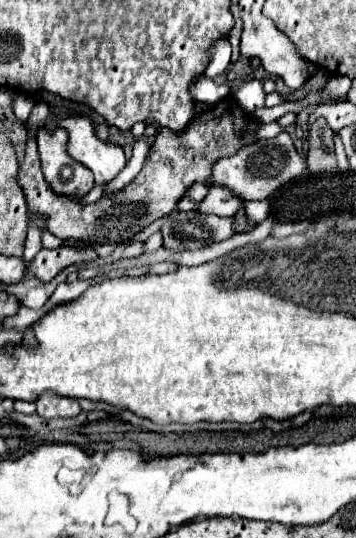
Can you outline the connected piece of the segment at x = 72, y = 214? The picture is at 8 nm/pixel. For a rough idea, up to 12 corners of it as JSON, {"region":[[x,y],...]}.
{"region":[[234,96],[162,128],[140,174],[88,206],[52,192],[28,136],[18,184],[48,232],[108,256],[258,140]]}

